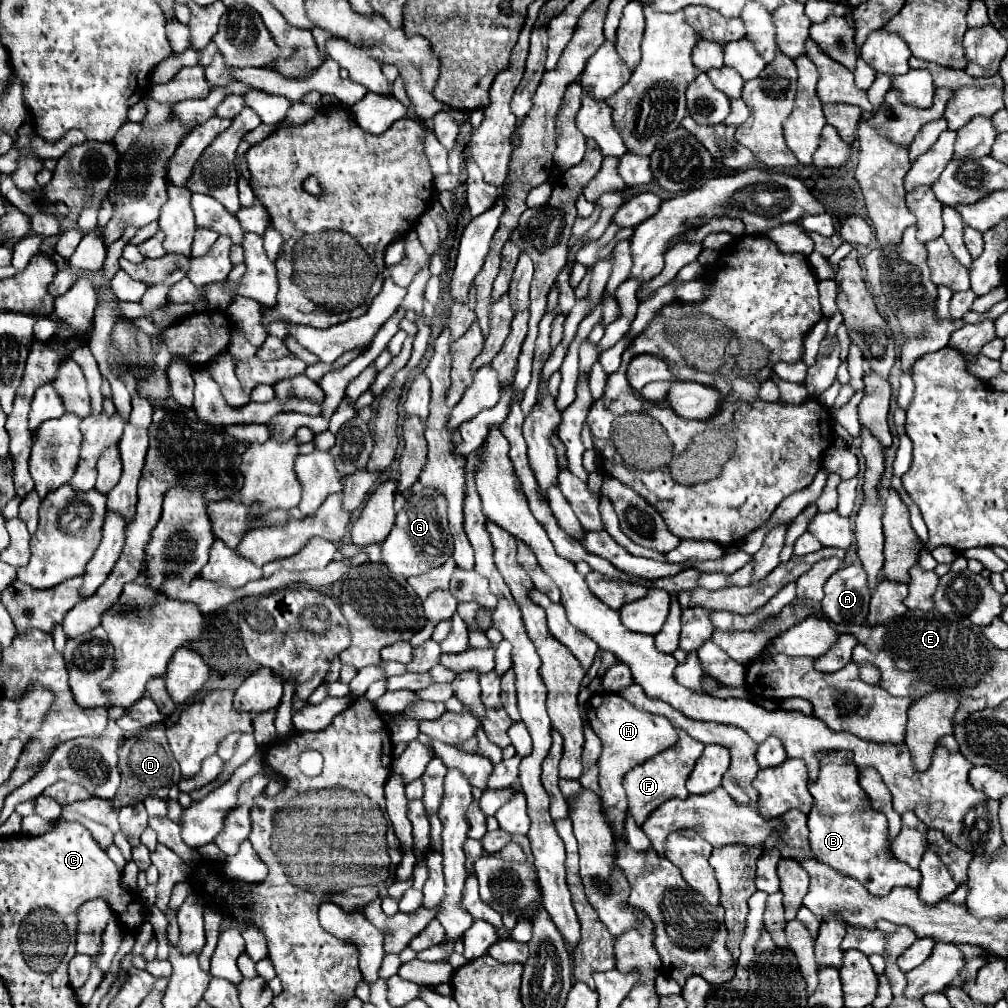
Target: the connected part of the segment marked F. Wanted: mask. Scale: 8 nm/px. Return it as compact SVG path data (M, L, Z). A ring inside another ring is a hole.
M681 732L681 738L679 738L679 742L675 746L671 746L669 750L657 754L653 760L643 762L641 766L633 768L625 776L623 786L625 786L627 800L629 800L629 812L639 824L643 824L647 820L647 816L655 808L659 808L665 800L675 798L675 796L677 798L687 798L689 796L689 792L685 788L685 782L687 782L697 758L701 756L701 752L703 752L703 744L693 740L693 738L689 738L685 732Z

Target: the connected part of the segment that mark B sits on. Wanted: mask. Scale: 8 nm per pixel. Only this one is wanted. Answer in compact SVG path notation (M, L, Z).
M849 754L821 756L821 772L815 784L809 784L813 806L809 812L809 842L817 860L853 874L871 894L889 894L895 884L919 884L921 874L903 862L895 862L893 854L885 854L885 816L865 806L865 792L857 782L859 774Z

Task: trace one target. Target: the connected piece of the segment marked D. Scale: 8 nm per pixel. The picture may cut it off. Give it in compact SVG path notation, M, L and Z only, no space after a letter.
M127 738L125 744L119 748L119 772L121 772L121 784L113 798L113 806L119 810L127 804L143 802L147 796L159 796L167 798L169 788L177 786L181 780L181 774L177 770L177 762L169 748L165 748L157 740L145 740L145 738Z

